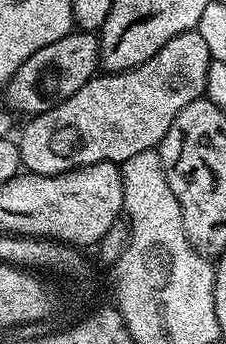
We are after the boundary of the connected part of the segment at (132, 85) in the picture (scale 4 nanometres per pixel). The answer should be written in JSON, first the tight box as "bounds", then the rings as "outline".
{"bounds":[16,30,210,176],"outline":[[[195,30],[176,34],[176,38],[152,54],[148,62],[130,68],[127,72],[95,74],[84,86],[80,86],[80,90],[76,90],[76,94],[72,94],[72,98],[25,121],[26,129],[23,130],[22,137],[17,137],[16,140],[21,167],[28,172],[51,176],[96,162],[112,162],[121,166],[136,154],[157,149],[164,134],[168,134],[168,126],[176,114],[180,114],[180,110],[184,110],[184,106],[194,100],[203,99],[210,61],[208,46]]]}

